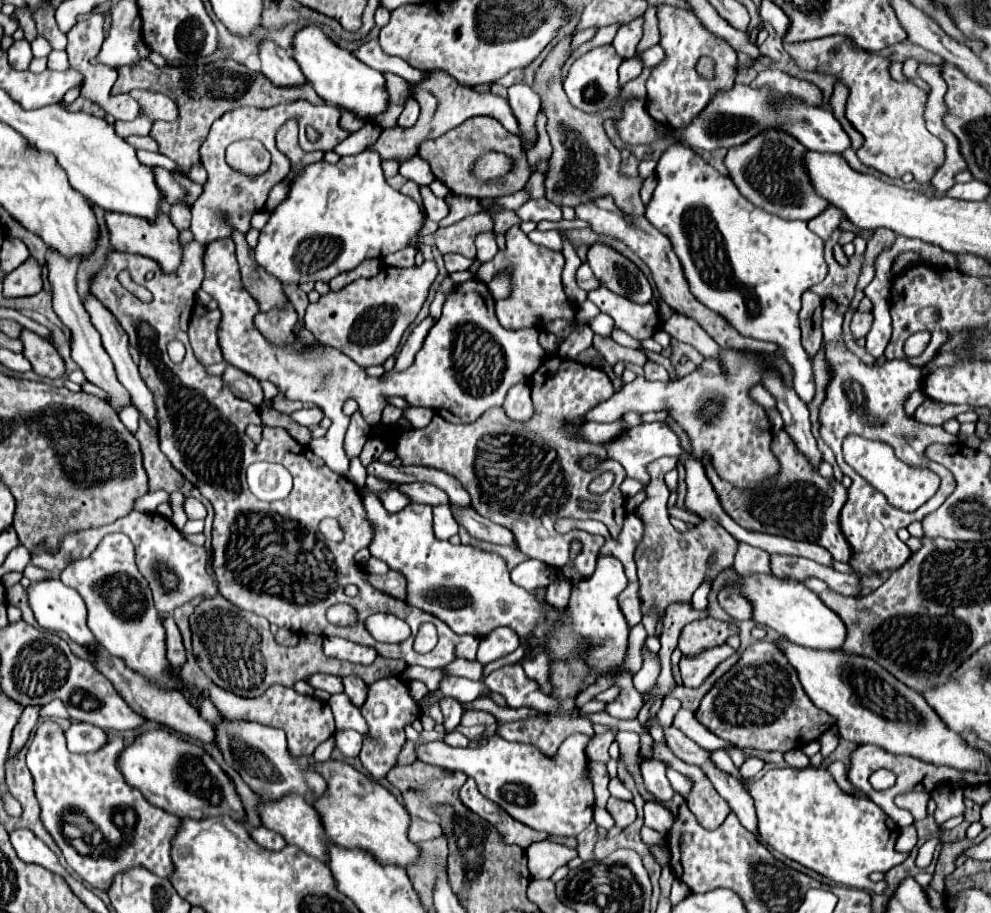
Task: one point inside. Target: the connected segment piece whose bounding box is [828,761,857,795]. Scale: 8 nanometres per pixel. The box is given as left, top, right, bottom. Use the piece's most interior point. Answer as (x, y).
(837, 769)

